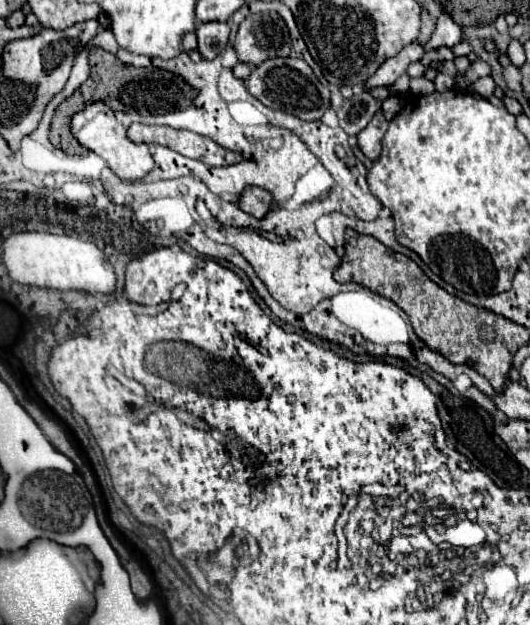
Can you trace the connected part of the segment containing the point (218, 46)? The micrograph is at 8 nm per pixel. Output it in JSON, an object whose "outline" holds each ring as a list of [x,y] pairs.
{"outline":[[[205,22],[197,30],[197,50],[205,60],[213,60],[225,48],[229,38],[227,22]]]}

